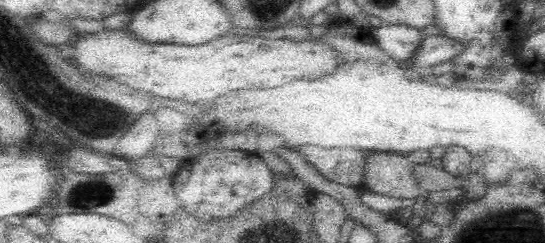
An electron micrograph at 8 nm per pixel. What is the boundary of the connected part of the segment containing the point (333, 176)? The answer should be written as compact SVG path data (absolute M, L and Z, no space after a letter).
M302 145L296 150L326 179L346 187L363 188L363 165L367 154L364 150L326 149L315 145Z

